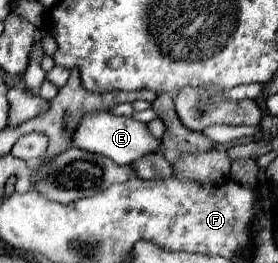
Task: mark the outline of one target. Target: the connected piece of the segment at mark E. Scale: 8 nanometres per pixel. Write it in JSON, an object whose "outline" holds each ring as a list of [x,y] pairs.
{"outline":[[[95,112],[85,116],[73,134],[73,142],[77,148],[107,156],[117,164],[133,164],[135,160],[147,154],[161,152],[161,140],[153,138],[145,122],[137,122],[135,118],[119,118],[119,116],[113,116],[111,112]]]}

